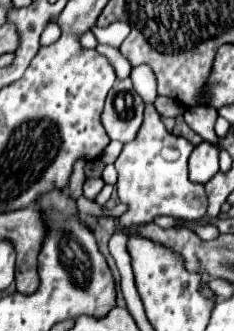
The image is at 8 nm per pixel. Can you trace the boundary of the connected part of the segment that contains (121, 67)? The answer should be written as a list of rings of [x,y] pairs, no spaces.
[[[98,44],[98,46],[96,46],[96,52],[98,52],[98,54],[102,54],[102,56],[106,56],[106,58],[112,62],[112,66],[114,66],[114,70],[116,70],[118,80],[122,80],[122,78],[126,78],[126,76],[130,74],[130,68],[132,68],[132,66],[130,66],[130,62],[120,54],[120,50]]]

